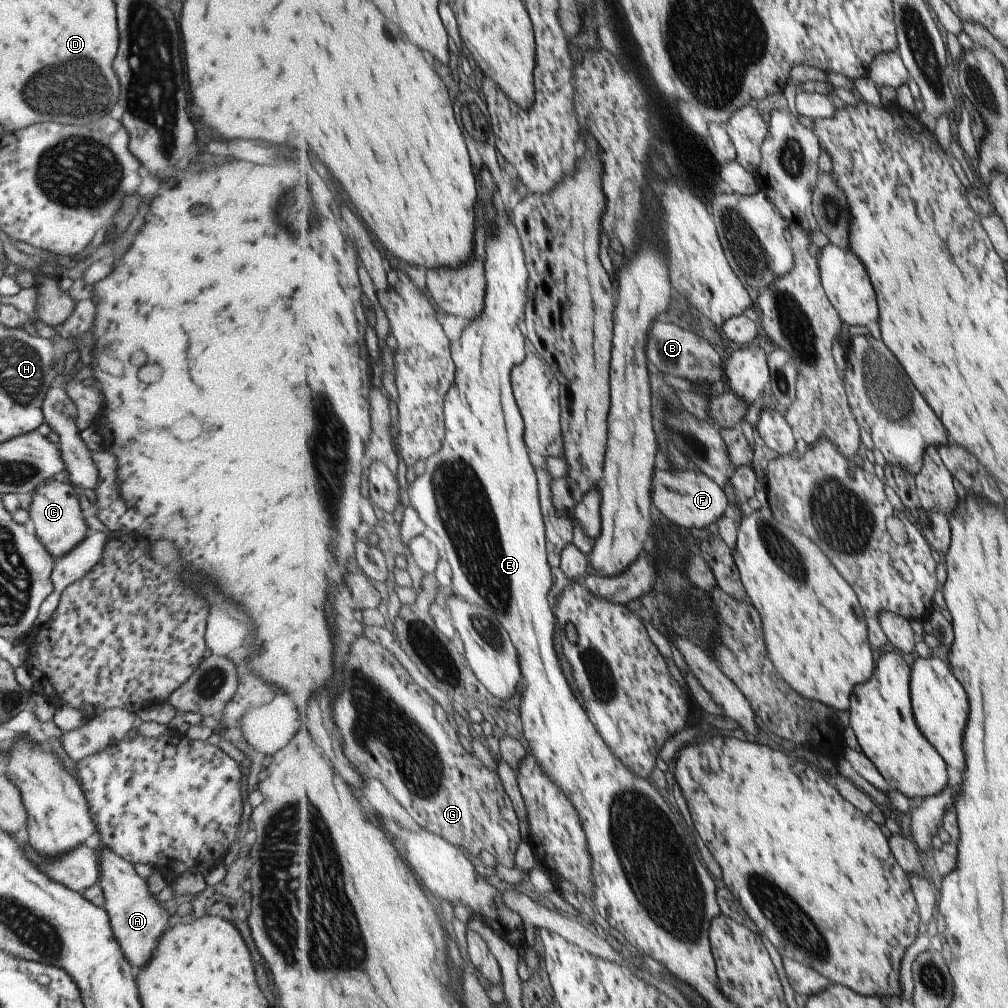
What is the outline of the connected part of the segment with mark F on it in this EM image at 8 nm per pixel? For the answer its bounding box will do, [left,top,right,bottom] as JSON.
[653,467,729,530]

